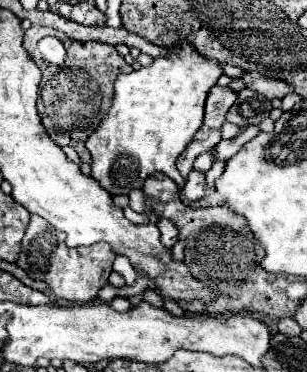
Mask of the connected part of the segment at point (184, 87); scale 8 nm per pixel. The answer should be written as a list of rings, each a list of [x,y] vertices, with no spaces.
[[[189,42],[175,44],[171,54],[155,58],[151,66],[133,70],[131,74],[119,74],[115,80],[113,104],[97,132],[85,142],[93,156],[93,178],[111,194],[129,194],[131,190],[141,188],[153,172],[163,172],[177,182],[179,198],[186,206],[223,206],[226,199],[216,191],[204,199],[188,201],[182,195],[185,178],[175,168],[177,156],[187,148],[203,124],[207,92],[221,76],[221,64],[211,58],[203,58],[195,46],[189,46]]]

